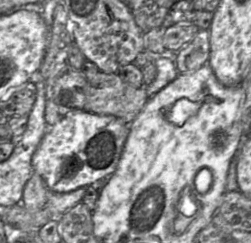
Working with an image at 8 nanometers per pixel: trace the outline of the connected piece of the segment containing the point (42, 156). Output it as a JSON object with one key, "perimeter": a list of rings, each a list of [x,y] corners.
{"perimeter":[[[77,111],[49,126],[32,157],[32,167],[52,192],[66,193],[109,179],[121,158],[129,124],[112,115]]]}

